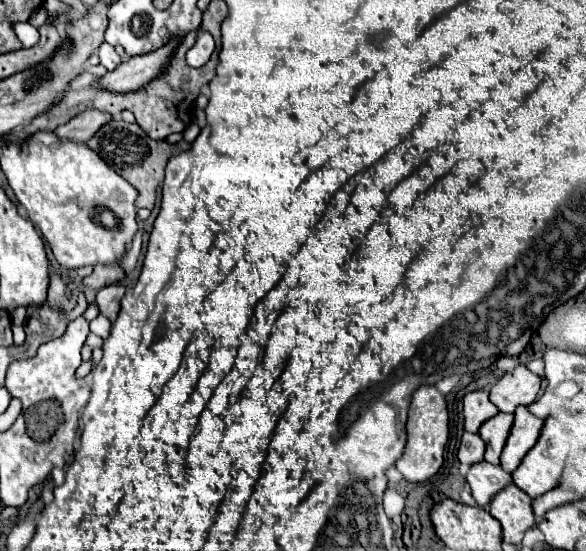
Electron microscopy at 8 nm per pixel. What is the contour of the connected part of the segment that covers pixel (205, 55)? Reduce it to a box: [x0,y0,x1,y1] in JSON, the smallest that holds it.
[186,32,214,66]

